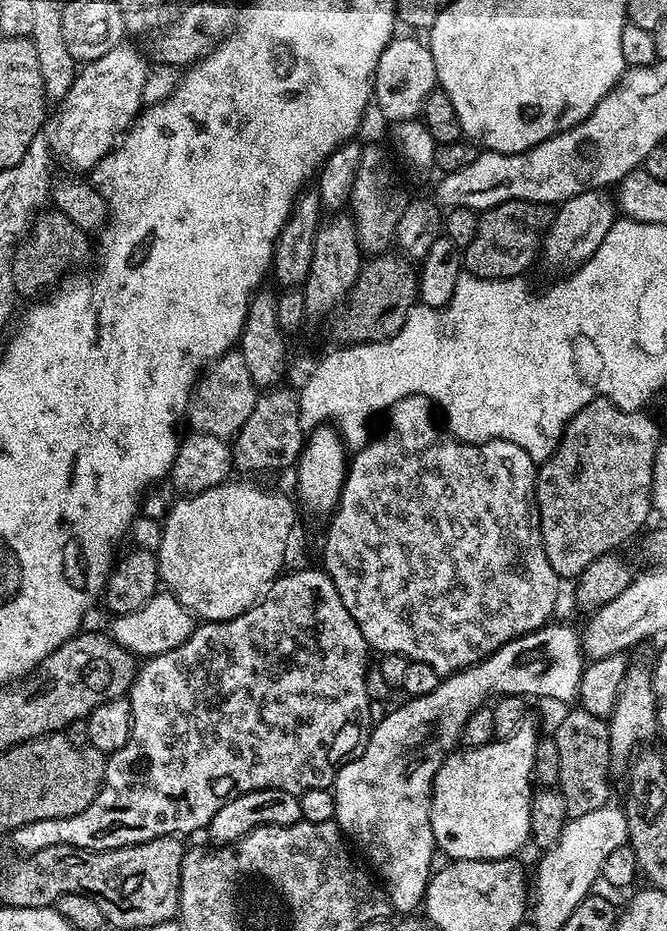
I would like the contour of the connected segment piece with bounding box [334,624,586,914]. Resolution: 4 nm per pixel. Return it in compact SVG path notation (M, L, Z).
M548 624L537 632L525 631L518 639L506 642L480 663L462 672L445 675L440 685L430 694L405 699L401 708L394 709L389 716L384 716L381 720L379 717L362 755L340 765L334 785L334 819L345 837L357 849L360 847L364 851L365 858L369 860L367 863L382 881L382 887L395 911L397 908L404 912L400 914L415 913L421 907L424 894L428 891L428 882L433 873L432 854L437 851L436 839L430 826L432 779L434 774L438 774L438 766L442 766L444 757L460 744L466 718L470 718L474 710L485 707L487 700L484 699L488 692L496 692L495 694L500 696L545 696L548 700L575 701L580 691L580 676L585 665L586 657L577 629L575 632L564 624Z

